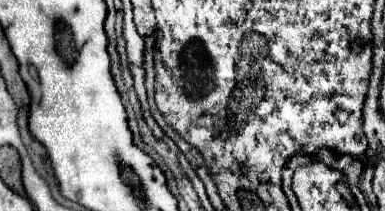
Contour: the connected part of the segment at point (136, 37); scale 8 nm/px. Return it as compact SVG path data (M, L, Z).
M125 25L125 49L127 49L127 59L129 59L129 71L131 71L131 77L133 77L133 83L135 83L135 91L139 95L139 101L141 101L141 109L143 109L143 119L147 121L147 125L151 129L155 129L157 135L161 135L163 131L157 127L155 119L151 117L149 109L147 109L147 101L145 101L145 87L143 87L143 77L145 77L145 71L143 71L143 37L135 31L135 25Z

